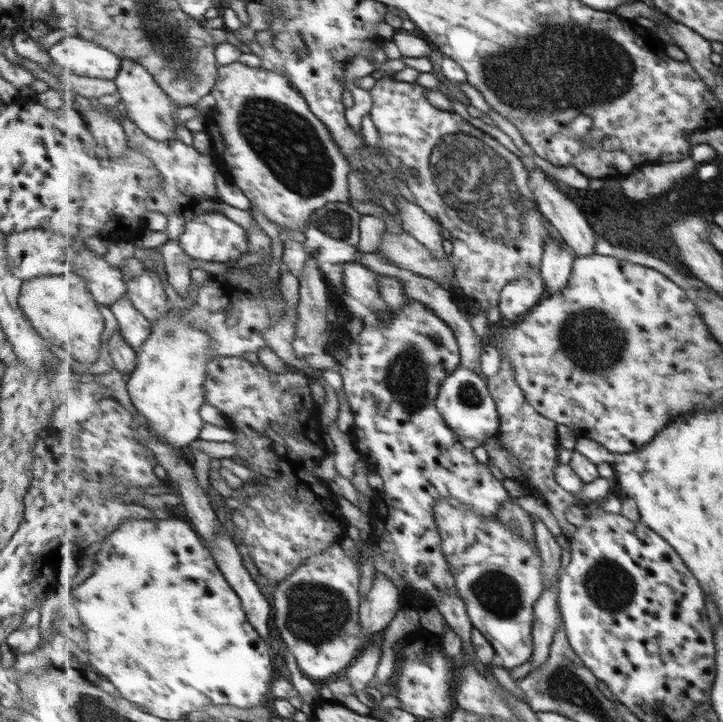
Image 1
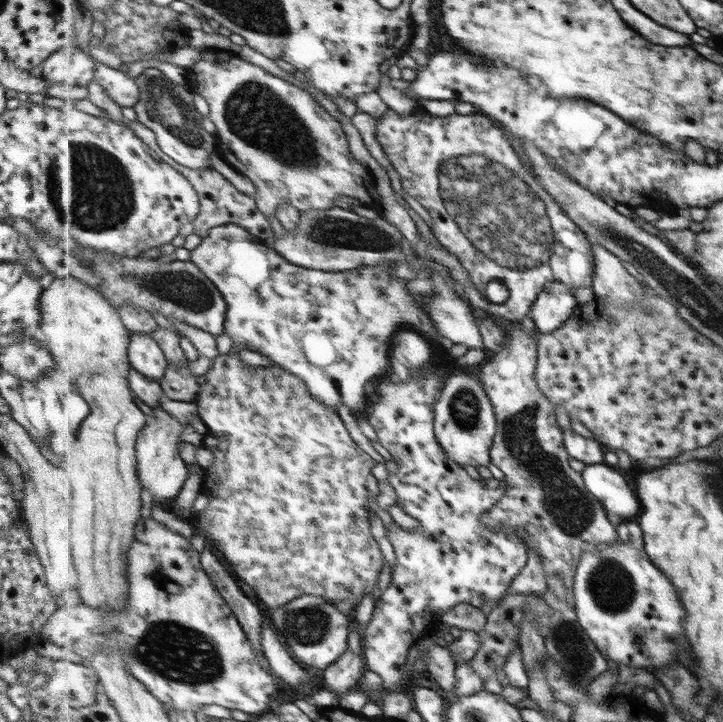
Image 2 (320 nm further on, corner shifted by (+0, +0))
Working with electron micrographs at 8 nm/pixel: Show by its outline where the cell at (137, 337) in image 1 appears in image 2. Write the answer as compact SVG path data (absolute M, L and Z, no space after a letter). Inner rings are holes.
M132 333L129 356L141 374L160 382L166 376L170 361L151 334Z

